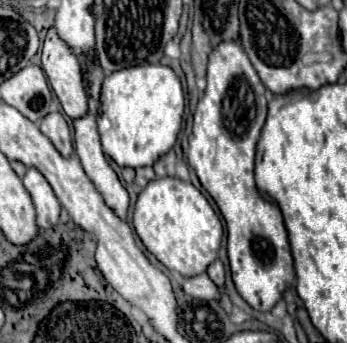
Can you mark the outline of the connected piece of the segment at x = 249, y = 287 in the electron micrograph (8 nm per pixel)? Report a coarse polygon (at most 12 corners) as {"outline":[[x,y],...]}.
{"outline":[[220,41],[188,165],[228,229],[234,285],[270,311],[294,279],[282,213],[254,183],[266,89]]}

